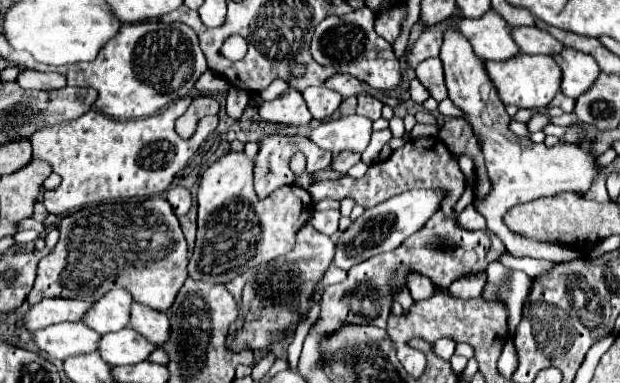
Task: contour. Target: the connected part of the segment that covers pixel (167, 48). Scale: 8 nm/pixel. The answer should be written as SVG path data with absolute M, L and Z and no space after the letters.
M142 22L124 24L118 34L108 40L98 58L92 62L78 62L52 68L66 76L68 86L88 86L98 92L96 108L118 120L152 116L166 104L180 100L192 92L194 82L208 70L198 34L182 24Z

